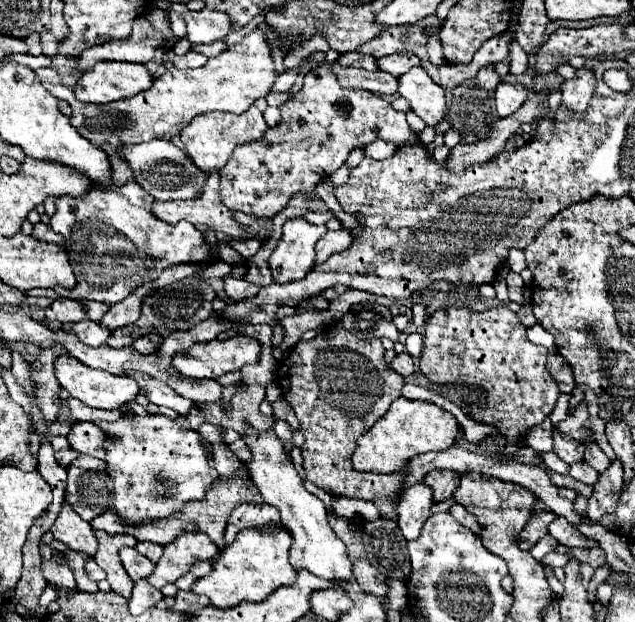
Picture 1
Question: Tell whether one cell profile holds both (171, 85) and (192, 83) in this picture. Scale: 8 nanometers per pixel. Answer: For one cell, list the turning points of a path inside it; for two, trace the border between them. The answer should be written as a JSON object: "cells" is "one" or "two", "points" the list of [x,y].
{"cells":"one","points":[[182,86]]}

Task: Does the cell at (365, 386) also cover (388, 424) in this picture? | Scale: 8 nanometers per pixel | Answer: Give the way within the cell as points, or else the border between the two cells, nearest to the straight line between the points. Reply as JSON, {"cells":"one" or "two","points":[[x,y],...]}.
{"cells":"two","points":[[401,397],[394,400],[388,412],[368,432],[362,434],[357,439],[356,449],[352,454],[352,465]]}

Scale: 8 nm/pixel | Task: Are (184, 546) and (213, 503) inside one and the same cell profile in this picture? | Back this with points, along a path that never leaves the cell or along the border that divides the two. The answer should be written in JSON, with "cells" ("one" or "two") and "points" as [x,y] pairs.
{"cells":"two","points":[[163,547],[182,536],[182,534],[193,532],[206,534],[218,547],[219,551]]}

